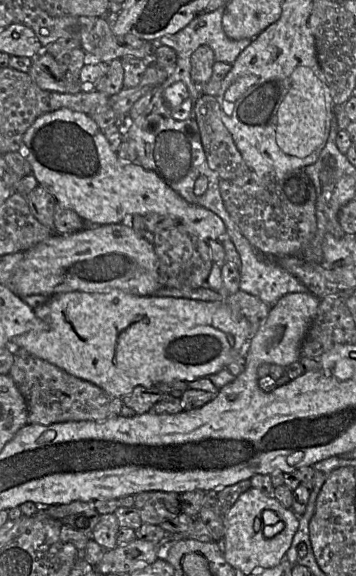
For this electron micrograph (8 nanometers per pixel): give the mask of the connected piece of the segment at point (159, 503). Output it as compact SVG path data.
M146 491L133 496L143 523L160 525L181 513L180 494L176 492Z

